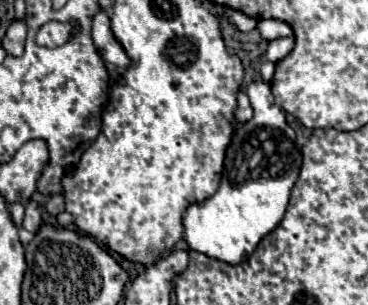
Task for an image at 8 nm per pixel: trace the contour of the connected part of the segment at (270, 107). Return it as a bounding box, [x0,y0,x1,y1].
[184,81,302,265]

